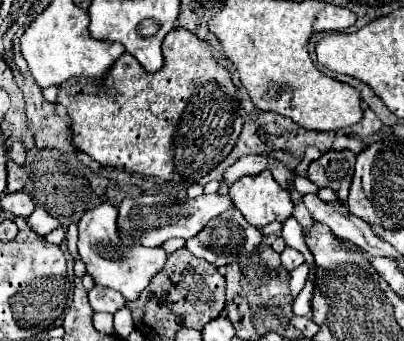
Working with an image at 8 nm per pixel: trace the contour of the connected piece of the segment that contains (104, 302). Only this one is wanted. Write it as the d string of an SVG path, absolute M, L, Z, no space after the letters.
M94 286L90 292L88 292L88 302L90 302L90 308L94 312L110 312L114 314L116 310L120 310L124 306L124 296L120 296L116 290L112 288L104 288L104 286Z

